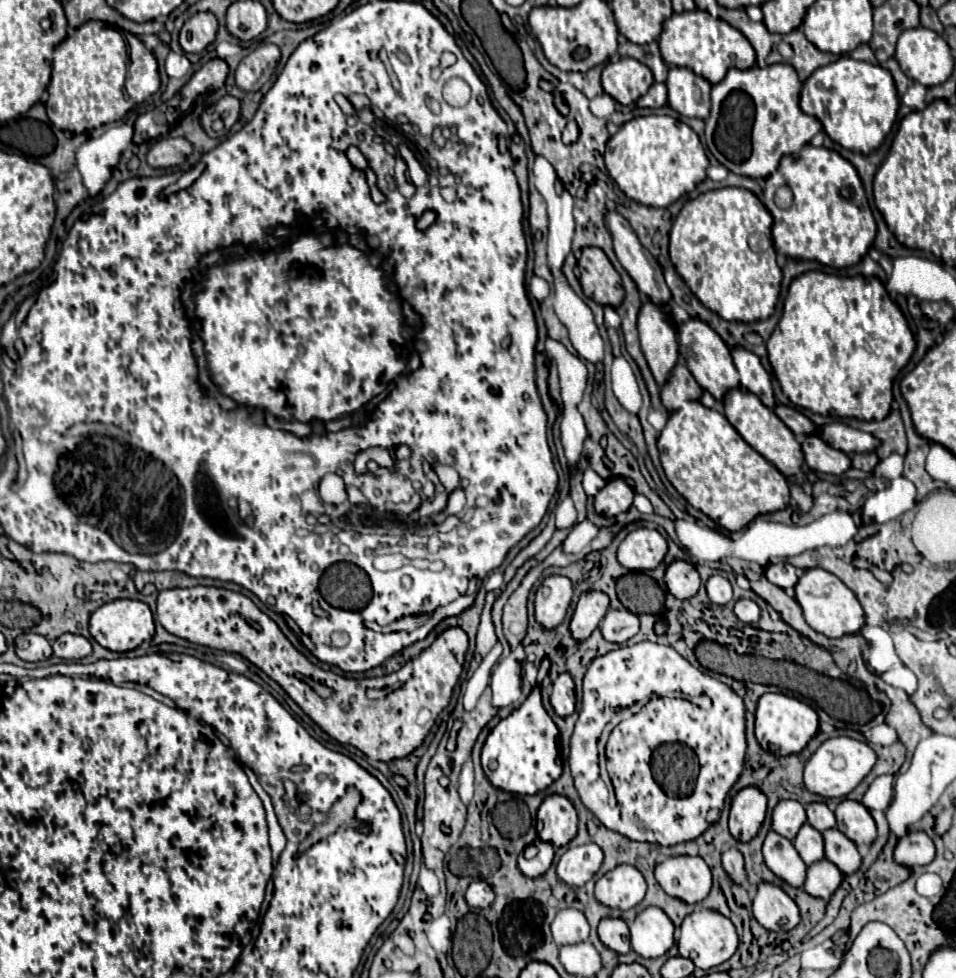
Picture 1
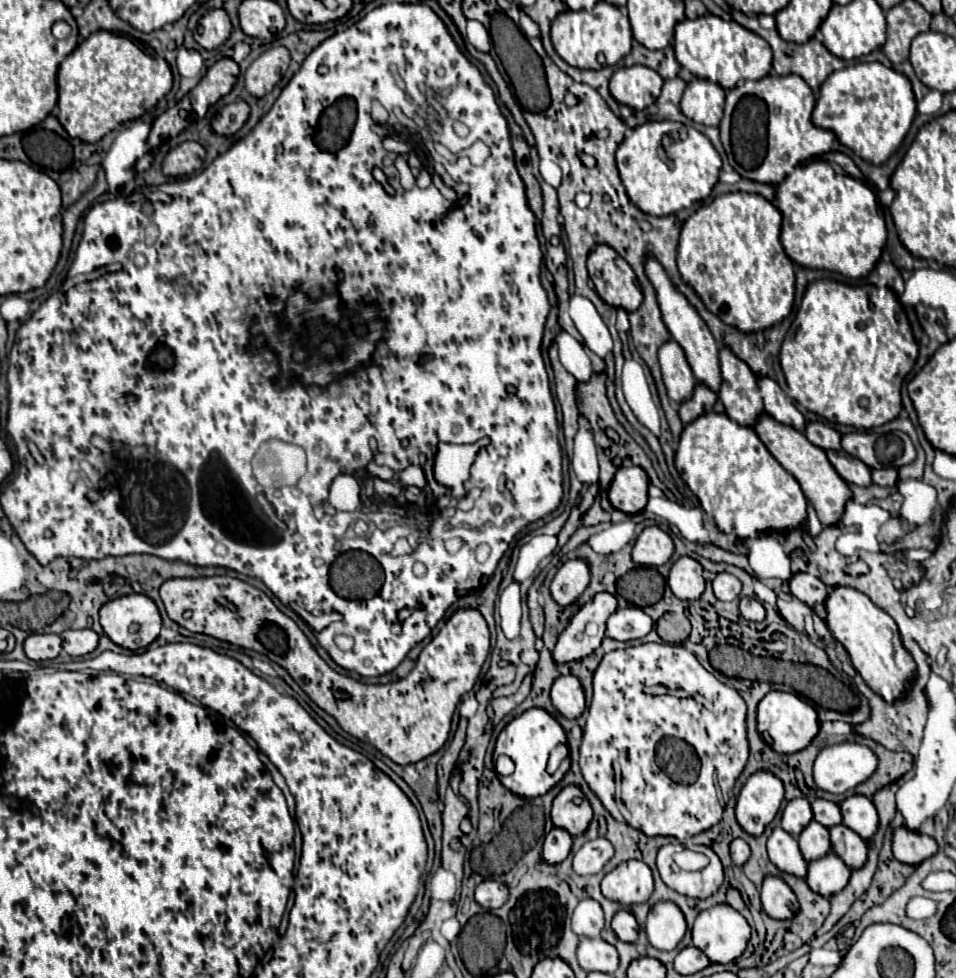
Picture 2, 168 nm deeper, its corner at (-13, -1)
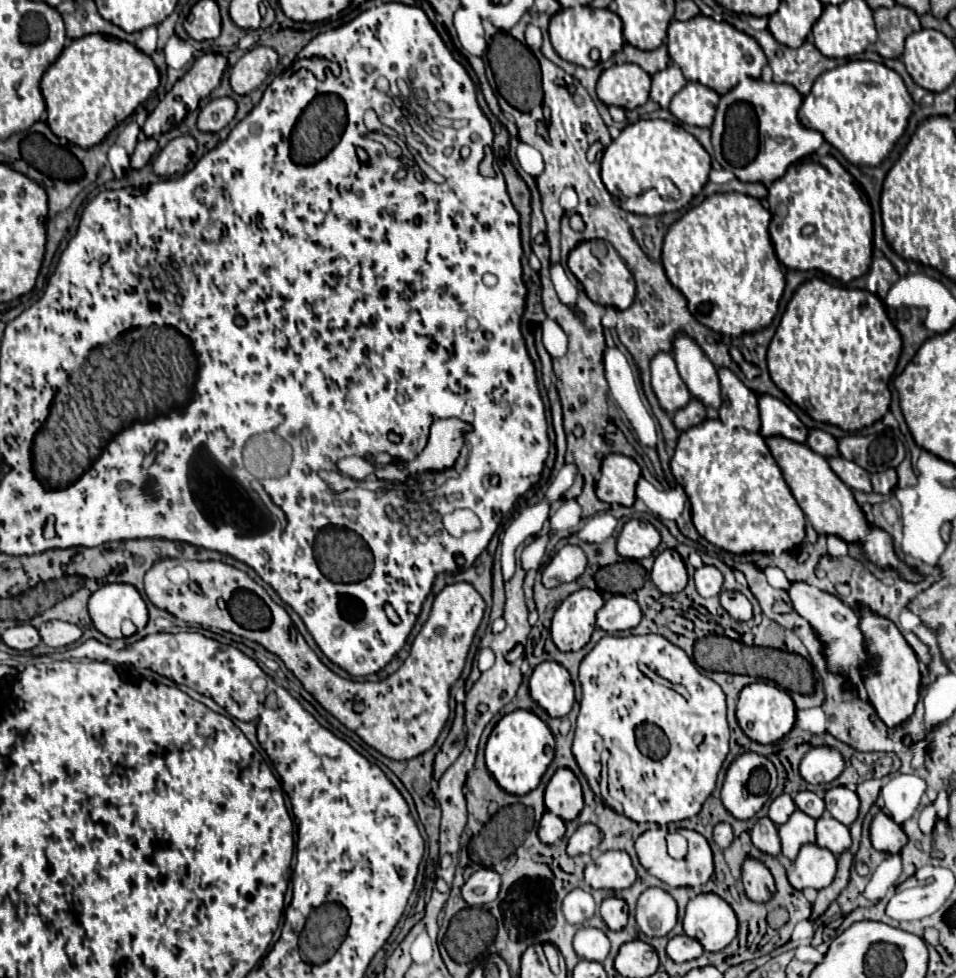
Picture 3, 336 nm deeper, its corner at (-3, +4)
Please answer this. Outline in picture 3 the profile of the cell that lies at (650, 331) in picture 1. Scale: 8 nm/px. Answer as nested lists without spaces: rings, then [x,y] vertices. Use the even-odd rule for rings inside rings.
[[[655,354],[651,360],[651,386],[667,414],[675,414],[691,400],[691,392],[681,380],[671,354]]]

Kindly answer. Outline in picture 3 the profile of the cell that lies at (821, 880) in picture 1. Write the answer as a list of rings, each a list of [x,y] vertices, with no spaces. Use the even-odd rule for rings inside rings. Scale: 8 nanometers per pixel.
[[[805,844],[793,862],[793,870],[787,872],[787,880],[795,890],[827,888],[837,872],[837,860],[829,850],[817,844]]]

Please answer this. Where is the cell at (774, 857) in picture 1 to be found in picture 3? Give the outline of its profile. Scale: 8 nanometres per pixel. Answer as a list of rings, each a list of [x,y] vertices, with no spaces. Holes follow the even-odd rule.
[[[765,816],[759,818],[751,830],[751,840],[753,844],[771,856],[779,856],[781,854],[781,842],[779,842],[779,834],[777,834],[777,826]]]

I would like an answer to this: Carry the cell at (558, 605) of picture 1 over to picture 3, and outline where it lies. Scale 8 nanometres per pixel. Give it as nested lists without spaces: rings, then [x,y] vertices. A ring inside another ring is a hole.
[[[565,544],[543,570],[543,584],[547,588],[577,580],[587,566],[587,556],[579,546]]]

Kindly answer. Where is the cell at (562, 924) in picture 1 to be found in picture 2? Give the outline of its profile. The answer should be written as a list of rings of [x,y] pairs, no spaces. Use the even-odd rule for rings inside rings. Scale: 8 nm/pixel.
[[[593,899],[579,901],[573,913],[573,931],[579,937],[599,937],[603,929],[603,909]]]

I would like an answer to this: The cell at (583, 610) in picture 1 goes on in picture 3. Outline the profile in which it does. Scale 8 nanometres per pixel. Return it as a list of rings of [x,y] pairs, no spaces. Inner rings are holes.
[[[581,588],[569,594],[555,610],[551,622],[551,636],[561,652],[581,650],[595,630],[595,614],[603,606],[603,598],[597,590]]]

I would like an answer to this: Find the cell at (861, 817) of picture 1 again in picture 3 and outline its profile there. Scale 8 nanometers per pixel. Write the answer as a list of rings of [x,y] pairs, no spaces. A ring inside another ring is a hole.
[[[835,786],[825,792],[825,806],[827,812],[843,822],[845,826],[851,826],[859,814],[859,798],[857,794],[847,786]]]

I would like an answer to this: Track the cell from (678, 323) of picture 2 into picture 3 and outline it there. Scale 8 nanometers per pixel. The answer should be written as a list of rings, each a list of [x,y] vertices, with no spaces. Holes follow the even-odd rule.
[[[677,334],[675,346],[673,346],[673,358],[677,362],[677,370],[687,384],[693,398],[697,398],[703,406],[711,406],[719,410],[721,406],[721,390],[719,390],[719,378],[717,368],[707,362],[707,356],[691,338]]]

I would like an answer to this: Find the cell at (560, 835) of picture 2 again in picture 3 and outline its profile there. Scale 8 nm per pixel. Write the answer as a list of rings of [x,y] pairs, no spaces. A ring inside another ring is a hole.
[[[547,810],[541,818],[541,824],[539,824],[539,838],[545,844],[553,844],[559,838],[563,838],[563,834],[565,834],[565,822],[557,814]]]

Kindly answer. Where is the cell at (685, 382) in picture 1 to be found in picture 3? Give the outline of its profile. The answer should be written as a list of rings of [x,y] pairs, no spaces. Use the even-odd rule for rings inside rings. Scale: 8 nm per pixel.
[[[691,400],[685,408],[681,408],[675,416],[673,416],[673,424],[679,432],[685,432],[697,424],[701,424],[705,420],[705,406],[699,400]]]

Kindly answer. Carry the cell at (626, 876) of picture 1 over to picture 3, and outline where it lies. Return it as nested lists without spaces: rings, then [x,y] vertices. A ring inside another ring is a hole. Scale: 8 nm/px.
[[[609,850],[597,856],[585,868],[585,882],[591,888],[623,890],[629,888],[637,878],[637,872],[631,864],[631,858],[623,850]]]

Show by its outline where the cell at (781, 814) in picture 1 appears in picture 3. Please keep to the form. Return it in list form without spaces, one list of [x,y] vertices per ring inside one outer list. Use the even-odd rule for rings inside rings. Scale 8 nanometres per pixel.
[[[781,794],[777,796],[771,806],[769,806],[769,818],[779,826],[779,824],[785,824],[787,818],[797,810],[793,798],[789,794]]]

